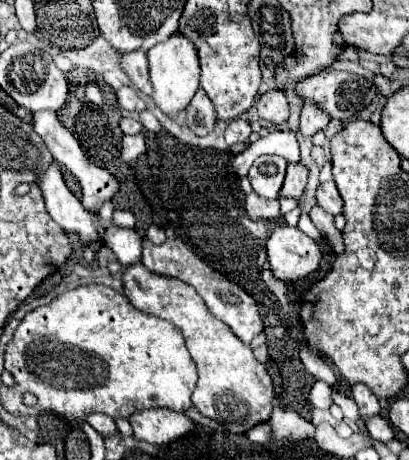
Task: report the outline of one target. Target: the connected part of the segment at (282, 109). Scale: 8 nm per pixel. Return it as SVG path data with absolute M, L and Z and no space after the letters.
M269 90L259 96L257 112L271 124L285 124L289 118L289 104L283 90Z

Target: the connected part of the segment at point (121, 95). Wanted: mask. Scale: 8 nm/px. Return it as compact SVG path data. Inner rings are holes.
M123 86L117 90L117 98L119 98L119 104L129 110L129 112L139 112L145 108L145 102L139 98L137 90L131 88L131 86Z

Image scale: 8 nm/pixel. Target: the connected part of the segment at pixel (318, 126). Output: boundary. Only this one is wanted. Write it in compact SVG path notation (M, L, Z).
M313 104L305 106L301 110L301 120L299 120L299 132L307 138L311 138L313 134L317 134L319 130L323 130L329 124L329 116L319 114L317 108L313 108Z

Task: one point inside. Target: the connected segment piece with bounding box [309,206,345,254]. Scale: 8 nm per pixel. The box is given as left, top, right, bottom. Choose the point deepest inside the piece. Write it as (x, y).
(324, 222)

